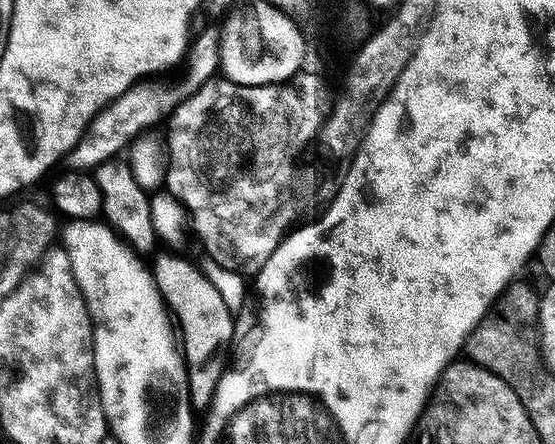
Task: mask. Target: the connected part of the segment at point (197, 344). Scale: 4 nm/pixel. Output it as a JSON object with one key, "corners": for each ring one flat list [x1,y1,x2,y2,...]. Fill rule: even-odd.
{"corners":[[165,253,169,254,159,255,157,263,152,263,153,278,157,282,157,291,165,299,165,304,169,307,172,317,179,327,179,342,183,347,186,365,189,367,190,397,193,399,194,407,205,408,213,401,215,388,221,377,224,376,227,363,231,358,231,347,235,342,235,333,233,334,235,316,228,310,227,304,223,302,223,297,219,296,218,289,203,274,196,261,188,262,185,258,176,258,173,255,176,253]]}

